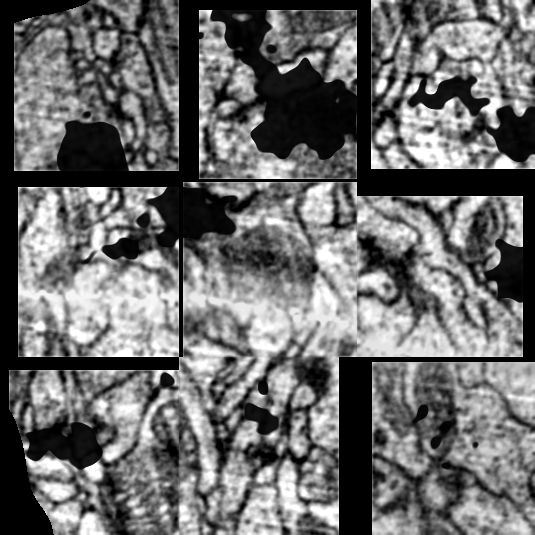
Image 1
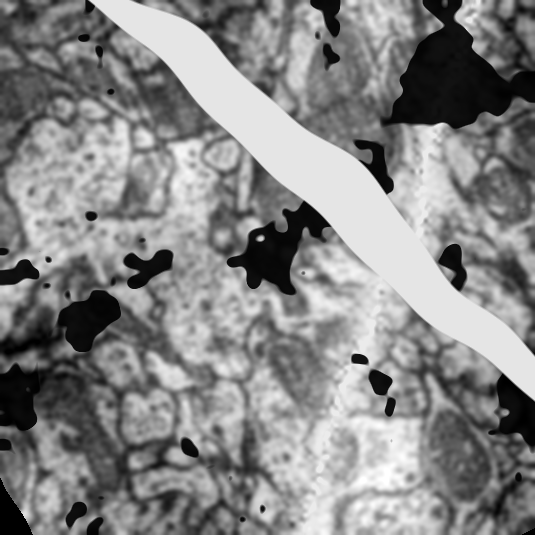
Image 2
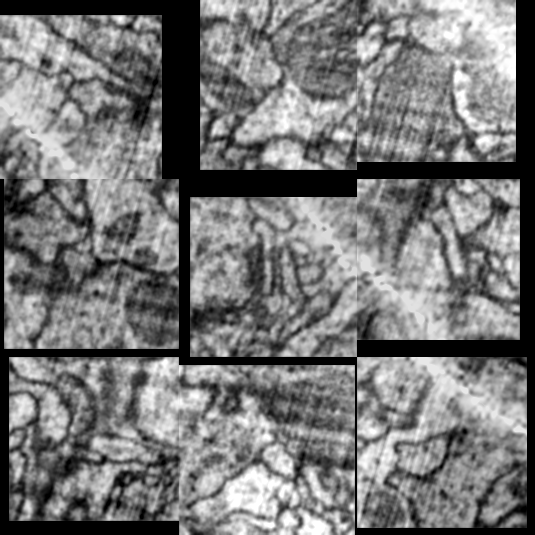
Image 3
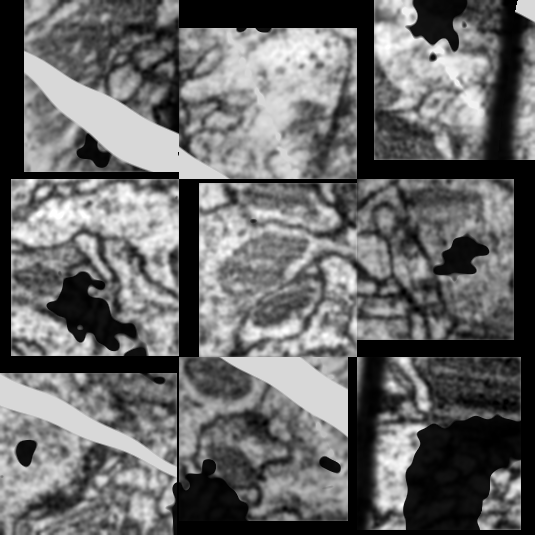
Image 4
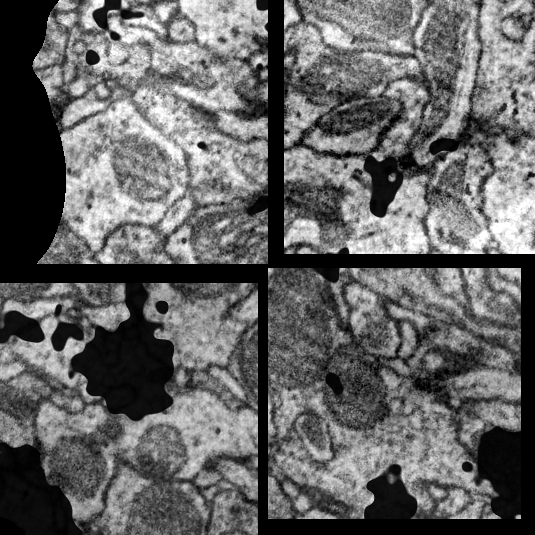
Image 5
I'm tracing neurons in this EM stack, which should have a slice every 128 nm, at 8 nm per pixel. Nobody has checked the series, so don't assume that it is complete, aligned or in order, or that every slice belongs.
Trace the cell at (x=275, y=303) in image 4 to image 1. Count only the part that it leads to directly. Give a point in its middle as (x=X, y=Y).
(x=479, y=221)

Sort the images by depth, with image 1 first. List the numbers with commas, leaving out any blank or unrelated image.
1, 2, 5, 4, 3

